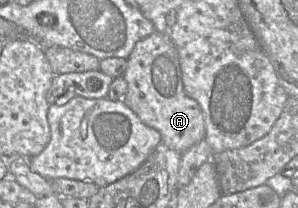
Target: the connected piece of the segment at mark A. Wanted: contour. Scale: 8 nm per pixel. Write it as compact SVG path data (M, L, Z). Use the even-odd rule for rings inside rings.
M154 31L139 40L126 62L123 78L127 92L122 101L145 125L160 133L161 142L182 154L205 138L203 112L184 91L179 54L168 36Z

